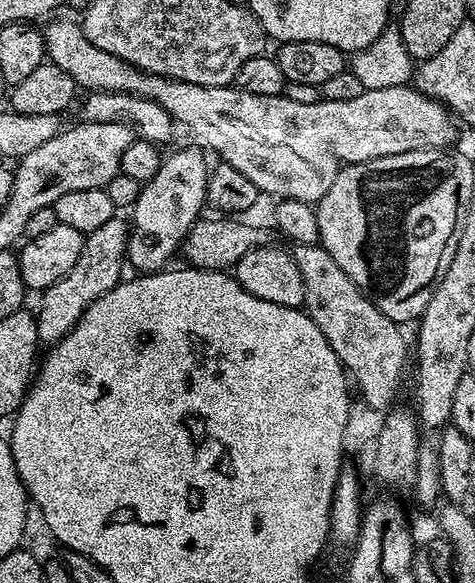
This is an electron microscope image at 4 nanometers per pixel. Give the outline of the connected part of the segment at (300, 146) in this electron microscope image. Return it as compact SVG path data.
M77 21L49 22L44 26L46 57L72 76L75 87L83 86L86 92L114 90L117 94L135 94L160 104L181 129L183 126L195 134L207 151L215 150L221 161L236 168L236 172L244 172L259 192L275 194L278 200L291 198L317 204L324 192L332 188L332 180L336 180L343 166L351 162L367 162L409 150L450 148L458 138L455 115L410 84L383 90L363 89L356 100L296 104L296 100L282 94L256 96L234 84L201 86L165 78L163 74L149 74L96 48Z

